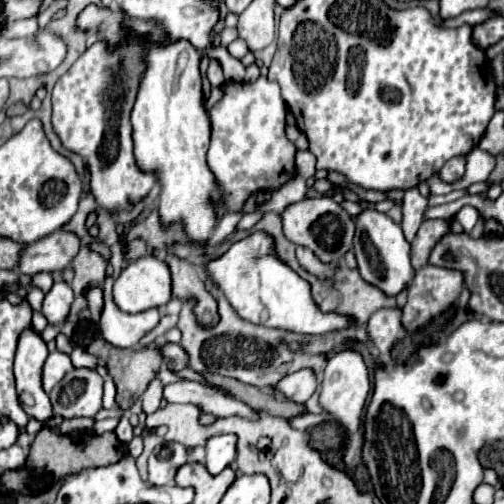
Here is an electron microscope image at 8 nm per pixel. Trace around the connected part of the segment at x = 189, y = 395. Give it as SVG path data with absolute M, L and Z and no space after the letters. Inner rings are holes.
M177 381L173 385L167 385L163 397L169 403L193 403L199 409L213 413L217 417L259 417L259 413L249 405L237 401L235 397L227 397L211 385L199 381Z

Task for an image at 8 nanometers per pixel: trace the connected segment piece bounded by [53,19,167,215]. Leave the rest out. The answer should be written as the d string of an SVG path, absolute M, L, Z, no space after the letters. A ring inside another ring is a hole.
M127 19L125 25L131 29L129 45L123 45L109 53L105 43L97 41L75 61L75 65L57 81L53 89L55 133L59 135L65 149L75 151L87 159L87 165L91 169L91 193L97 205L109 215L117 215L119 211L129 209L145 199L157 181L153 173L143 173L135 165L129 115L135 103L139 79L145 71L145 65L141 61L143 45L139 43L139 37L165 43L167 33L151 21Z

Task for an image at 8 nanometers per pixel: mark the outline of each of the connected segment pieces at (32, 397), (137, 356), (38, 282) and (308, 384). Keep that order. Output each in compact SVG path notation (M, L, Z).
M25 329L15 355L17 395L25 413L37 421L49 421L53 417L49 395L41 387L41 369L47 353L49 351L41 335L37 335L33 329Z
M85 323L85 325L81 325L81 327L77 329L75 339L73 339L75 343L79 343L79 339L81 339L79 333L93 337L91 345L87 347L87 351L89 351L91 355L95 355L95 357L99 357L99 359L105 361L107 373L113 377L115 387L117 387L117 395L115 395L117 407L121 407L123 411L131 409L131 405L137 401L137 397L141 397L141 393L147 389L147 385L149 385L149 383L157 377L157 373L159 373L159 367L161 367L161 361L163 361L159 349L157 349L157 347L149 347L149 349L143 349L143 351L135 351L135 349L119 349L119 347L113 347L113 345L109 345L107 341L103 341L99 335L93 333L91 323Z
M39 273L39 275L33 277L33 285L39 287L43 293L47 293L53 285L53 275L51 273Z
M301 369L297 373L283 377L275 385L275 389L281 391L293 403L305 403L311 397L311 393L317 389L317 377L311 369Z

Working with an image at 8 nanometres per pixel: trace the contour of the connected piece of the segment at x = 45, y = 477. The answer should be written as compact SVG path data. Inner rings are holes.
M43 427L29 449L27 461L23 467L7 471L1 475L1 483L5 489L15 491L15 493L25 493L25 495L39 495L41 491L47 491L53 483L57 483L59 479L71 475L71 473L79 473L81 469L89 469L89 467L103 467L103 465L113 465L115 461L119 461L123 457L123 451L119 449L119 439L115 437L115 433L103 433L103 435L91 435L91 437L83 437L83 439L73 439L69 435L57 433L55 429Z

